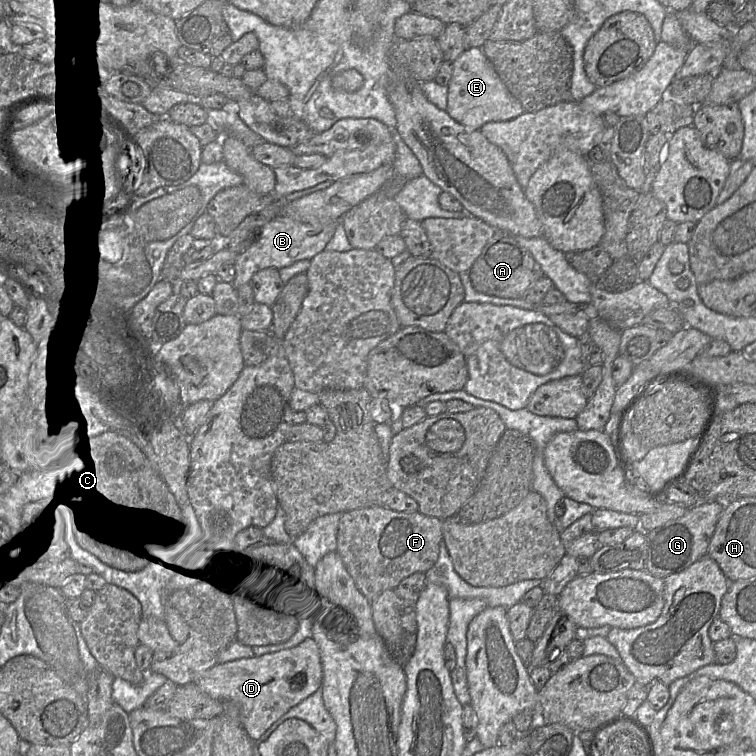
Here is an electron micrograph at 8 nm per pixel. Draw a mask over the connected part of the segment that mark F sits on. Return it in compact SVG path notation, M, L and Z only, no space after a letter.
M372 506L342 513L336 540L336 553L341 557L358 590L371 602L383 591L394 590L404 578L414 573L426 573L435 565L443 540L443 520L420 512L397 512L383 506Z

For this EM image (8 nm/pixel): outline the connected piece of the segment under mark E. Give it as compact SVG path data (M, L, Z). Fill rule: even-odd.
M480 47L466 49L452 62L452 66L446 112L458 123L480 130L487 122L512 120L525 112L521 102L510 93Z

